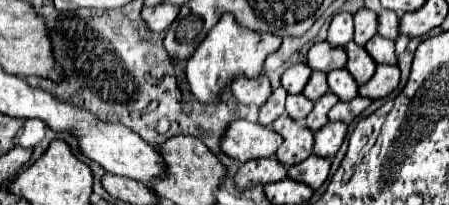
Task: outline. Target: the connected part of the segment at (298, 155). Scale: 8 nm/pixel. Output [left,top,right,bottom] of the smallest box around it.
[272,115,314,167]

